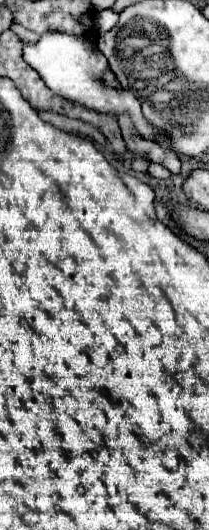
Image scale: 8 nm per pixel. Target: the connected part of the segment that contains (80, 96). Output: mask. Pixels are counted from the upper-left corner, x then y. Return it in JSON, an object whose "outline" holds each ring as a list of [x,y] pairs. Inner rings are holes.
{"outline":[[[45,30],[43,34],[39,34],[39,40],[35,44],[23,42],[23,60],[41,76],[41,80],[49,86],[49,90],[65,100],[71,100],[83,108],[101,112],[105,116],[111,118],[119,118],[129,116],[137,134],[143,140],[155,142],[157,146],[161,146],[167,152],[175,152],[175,142],[173,136],[169,136],[169,132],[155,128],[153,124],[149,124],[149,120],[143,116],[141,112],[141,104],[139,100],[129,92],[129,90],[115,90],[111,86],[105,84],[103,74],[107,68],[107,60],[105,56],[97,50],[97,44],[87,40],[85,36],[73,36],[73,34],[65,34],[63,30]]]}

